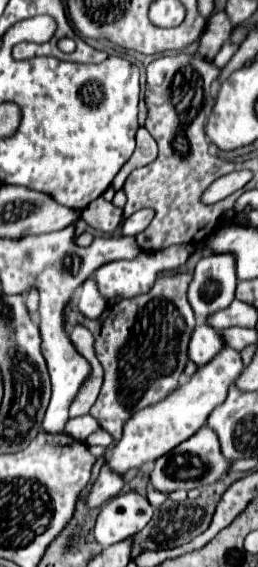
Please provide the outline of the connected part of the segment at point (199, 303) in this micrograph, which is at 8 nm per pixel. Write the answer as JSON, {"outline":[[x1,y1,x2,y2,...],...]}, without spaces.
{"outline":[[230,254,206,256,196,264,194,280,188,288,188,302,198,322,206,322,216,310,230,306,234,300,236,274]]}

